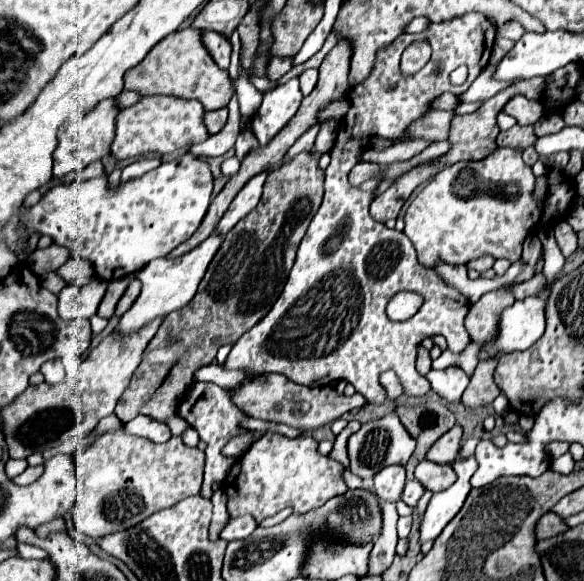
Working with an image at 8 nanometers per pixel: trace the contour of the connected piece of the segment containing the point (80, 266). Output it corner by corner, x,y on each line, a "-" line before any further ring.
69,258
59,270
57,270
59,276
63,276
69,284
73,282
79,282
79,280
87,280
87,284
91,280
95,280
95,272
93,272
93,266
89,260
83,260
83,258

